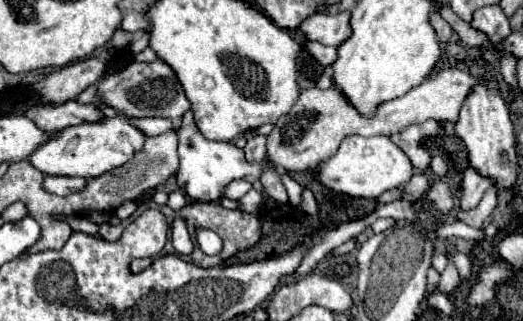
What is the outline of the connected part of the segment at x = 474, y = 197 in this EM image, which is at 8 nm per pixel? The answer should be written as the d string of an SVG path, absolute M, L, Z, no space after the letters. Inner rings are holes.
M467 167L465 171L465 179L463 179L463 185L461 185L461 203L459 207L463 211L467 209L475 209L483 197L483 193L491 187L491 181L481 177L475 169Z

